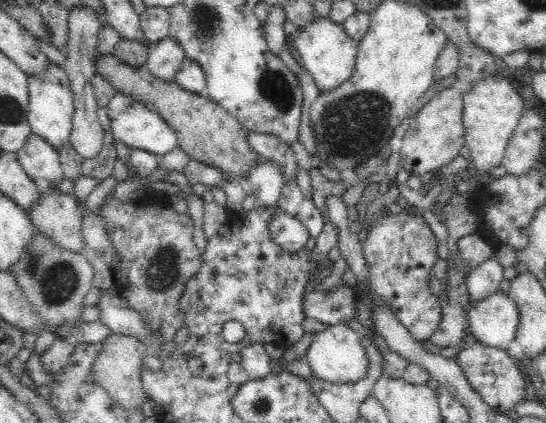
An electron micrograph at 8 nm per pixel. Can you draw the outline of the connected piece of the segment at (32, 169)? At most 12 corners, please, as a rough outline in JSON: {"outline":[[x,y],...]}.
{"outline":[[31,134],[16,153],[33,183],[62,183],[57,151]]}

